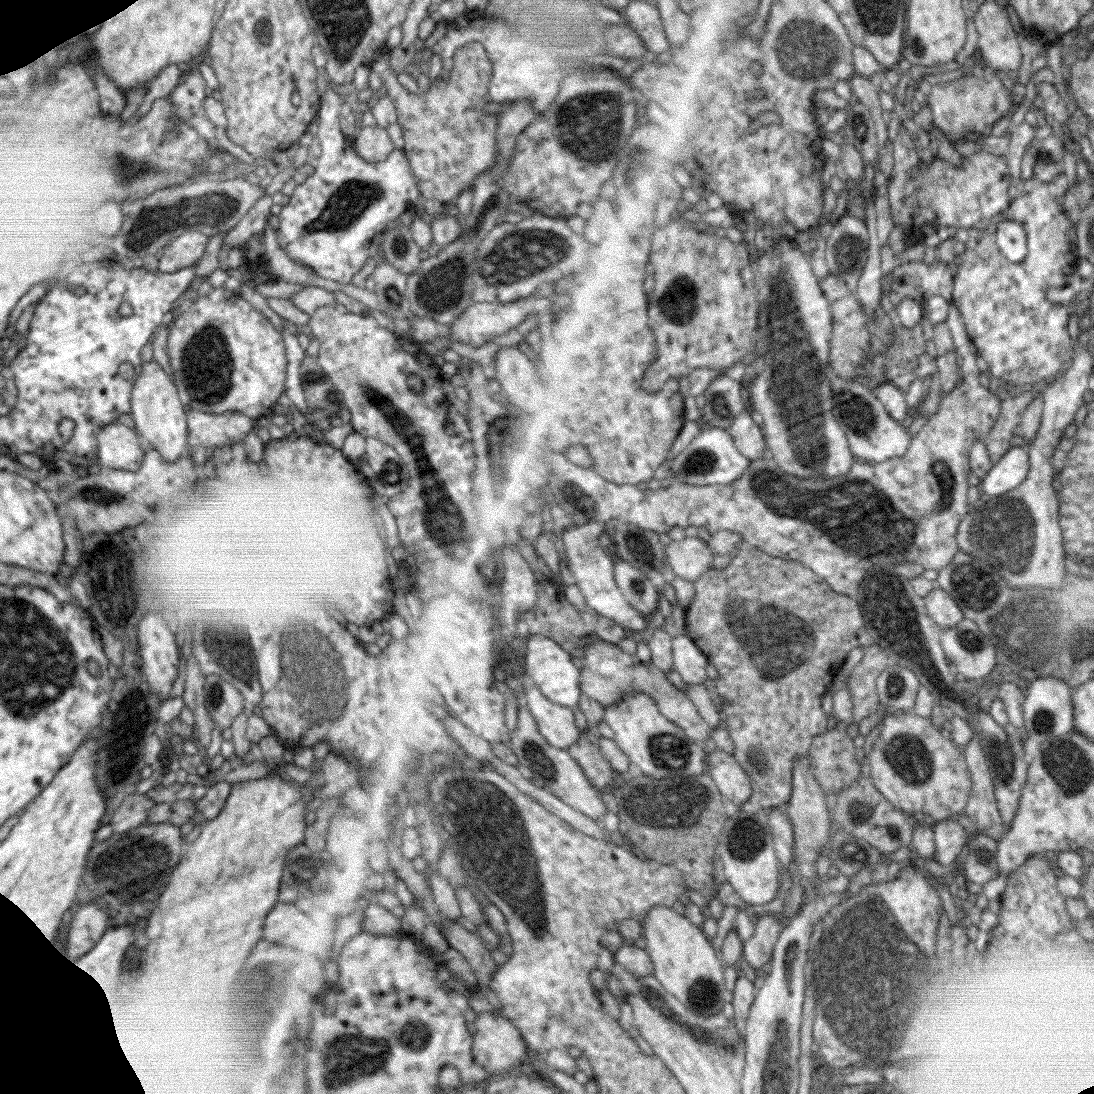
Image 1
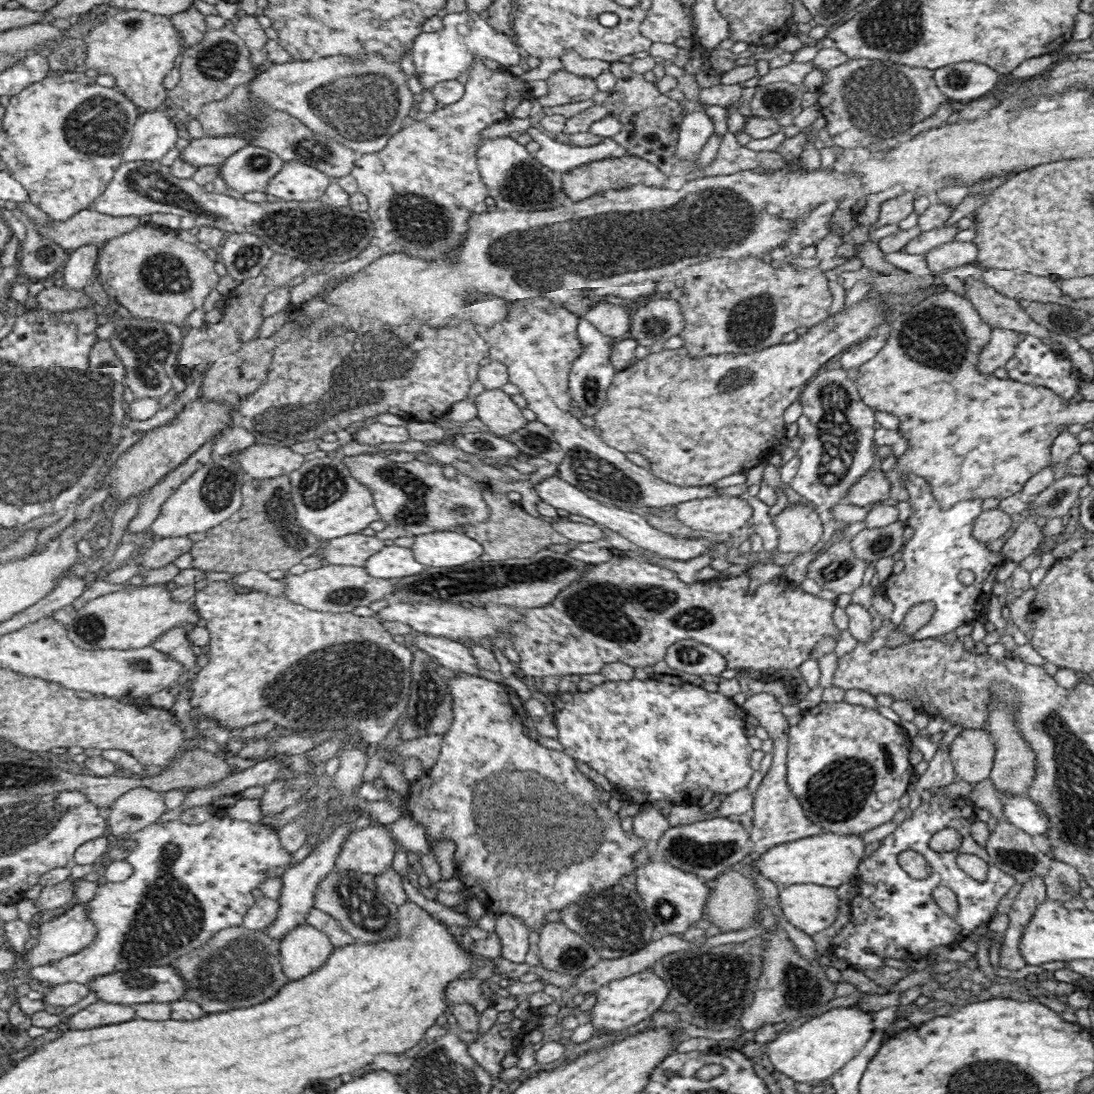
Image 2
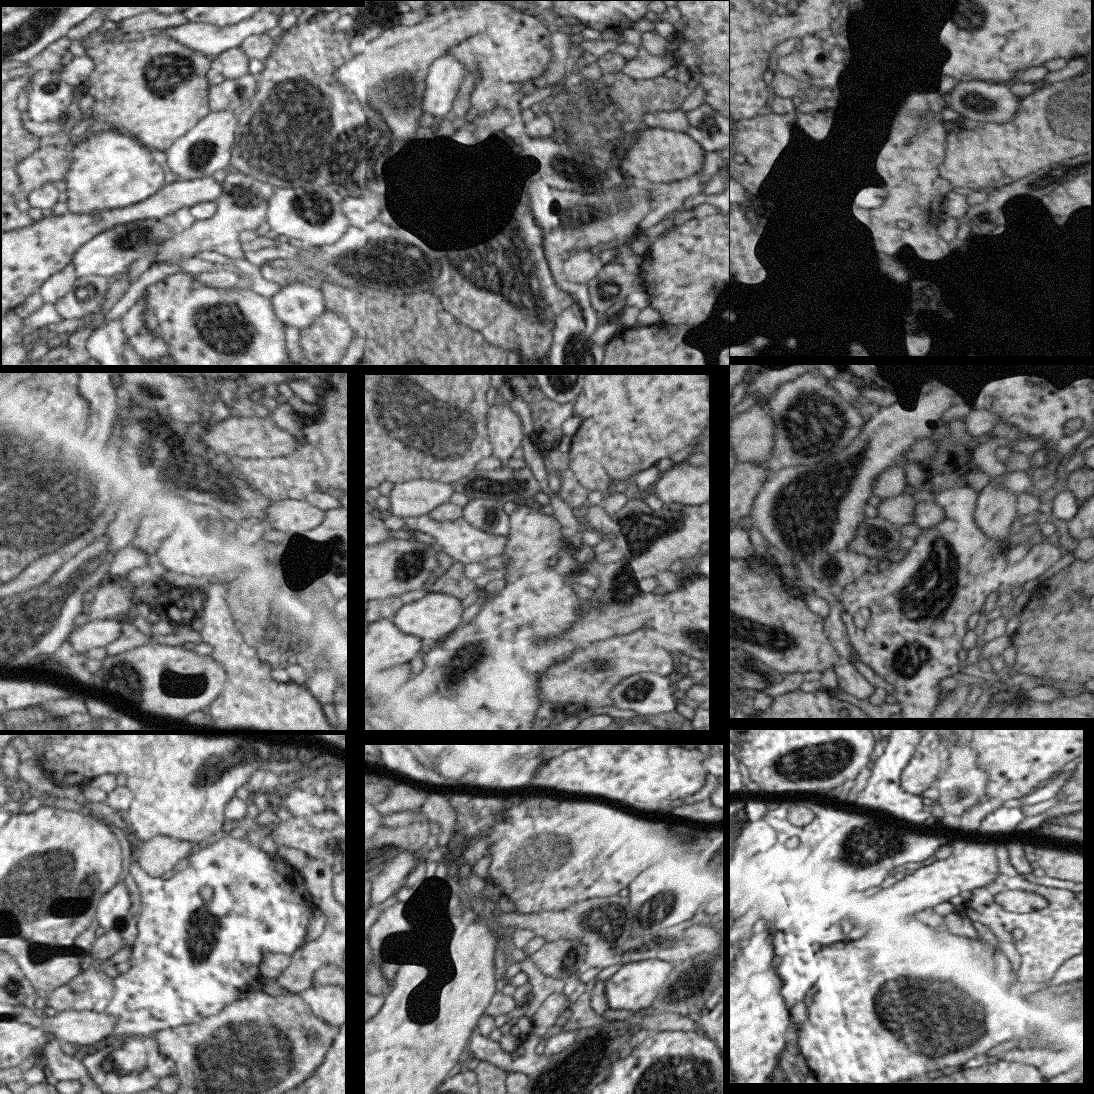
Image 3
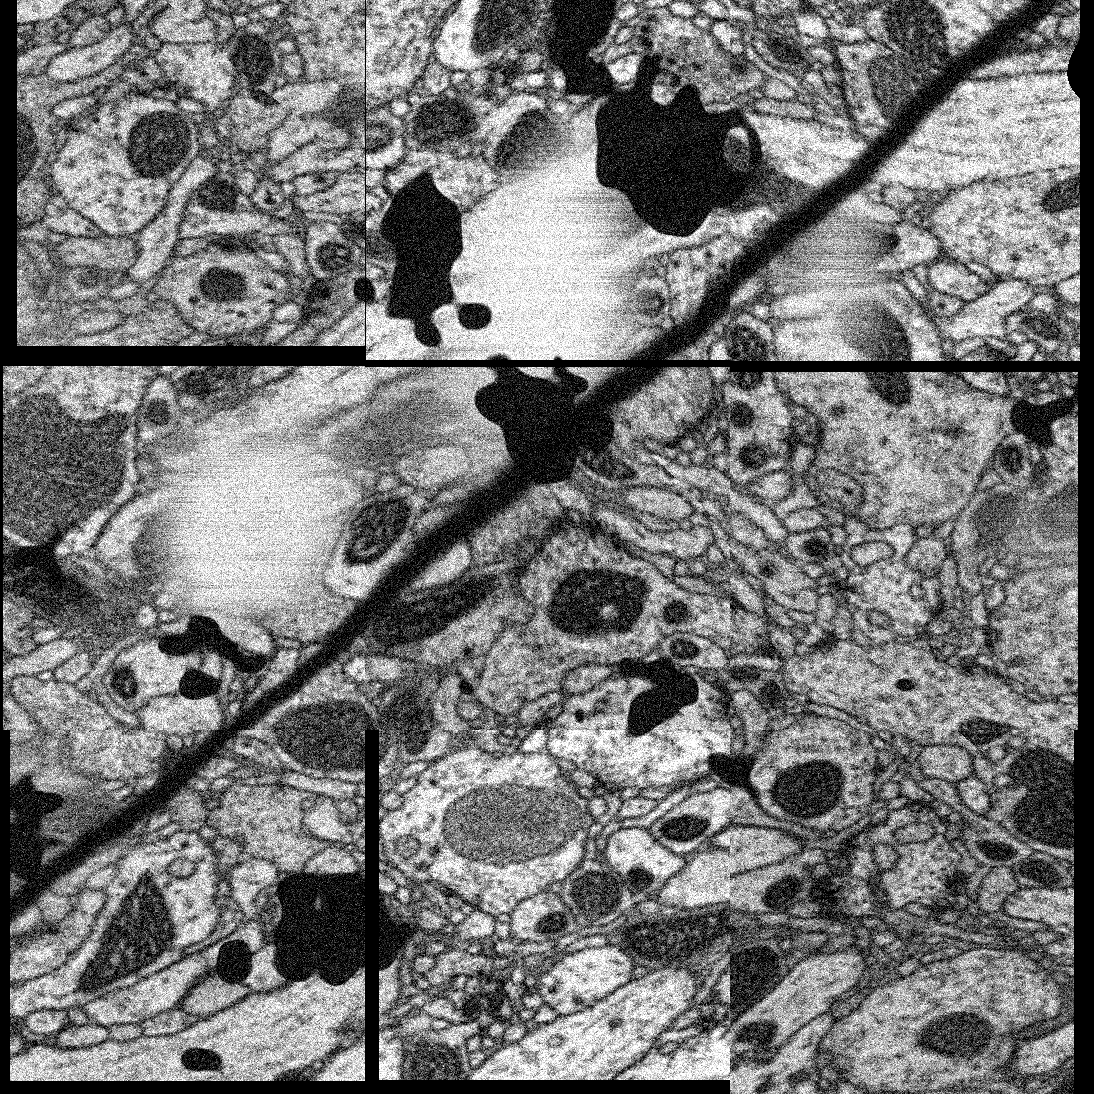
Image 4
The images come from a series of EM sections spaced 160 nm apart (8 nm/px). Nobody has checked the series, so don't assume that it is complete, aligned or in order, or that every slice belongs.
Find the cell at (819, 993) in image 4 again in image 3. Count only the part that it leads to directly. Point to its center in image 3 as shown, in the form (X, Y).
(751, 1021)

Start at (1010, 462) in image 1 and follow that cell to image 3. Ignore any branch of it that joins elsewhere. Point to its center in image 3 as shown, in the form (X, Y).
(444, 77)

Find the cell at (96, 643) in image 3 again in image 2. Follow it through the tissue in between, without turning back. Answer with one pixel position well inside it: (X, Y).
(70, 590)

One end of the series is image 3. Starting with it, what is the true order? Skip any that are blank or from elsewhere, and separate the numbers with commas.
3, 1, 2, 4

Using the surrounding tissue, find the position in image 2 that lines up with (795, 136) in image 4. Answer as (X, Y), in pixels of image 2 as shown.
(773, 171)

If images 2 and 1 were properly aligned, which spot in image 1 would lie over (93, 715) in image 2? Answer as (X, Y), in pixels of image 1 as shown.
(620, 1044)

